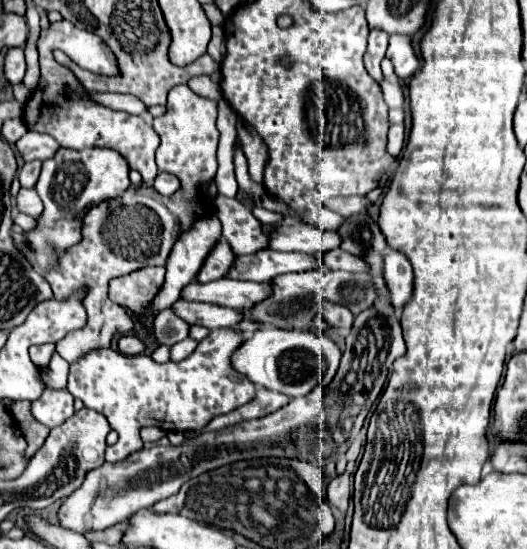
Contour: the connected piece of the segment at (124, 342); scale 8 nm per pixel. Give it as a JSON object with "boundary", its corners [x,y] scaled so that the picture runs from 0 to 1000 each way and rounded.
{"boundary":[[[233,608],[233,612],[226,616],[226,638],[230,638],[233,645],[249,645],[249,648],[252,648],[252,645],[271,645],[275,634],[279,634],[279,623],[268,619],[268,616],[260,616],[260,612]]]}

